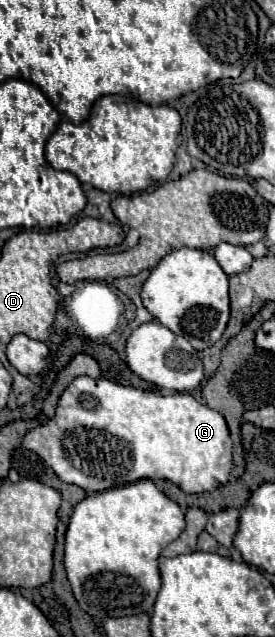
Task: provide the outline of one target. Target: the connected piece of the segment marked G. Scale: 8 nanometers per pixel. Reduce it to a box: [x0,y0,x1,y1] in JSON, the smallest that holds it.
[23,376,233,492]

